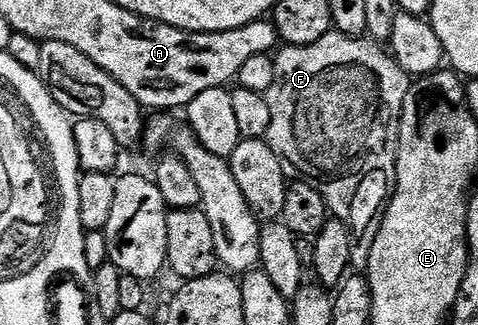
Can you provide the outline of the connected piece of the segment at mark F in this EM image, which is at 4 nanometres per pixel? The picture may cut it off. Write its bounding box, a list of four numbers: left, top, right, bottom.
[265,31,413,263]

